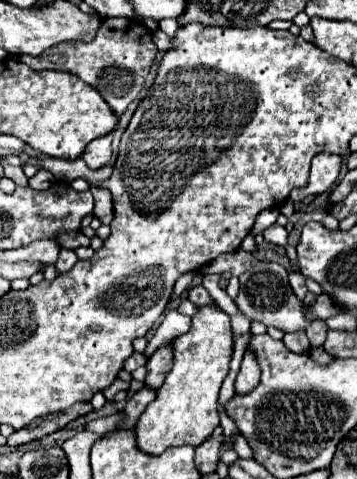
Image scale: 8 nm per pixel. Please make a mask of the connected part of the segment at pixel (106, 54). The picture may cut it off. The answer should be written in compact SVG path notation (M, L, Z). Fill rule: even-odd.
M104 19L102 27L94 41L90 43L60 43L40 57L20 57L22 63L36 71L56 69L76 73L84 83L92 85L114 109L116 115L122 115L126 107L138 97L144 87L144 79L150 71L150 65L158 49L152 43L152 33L134 19Z

